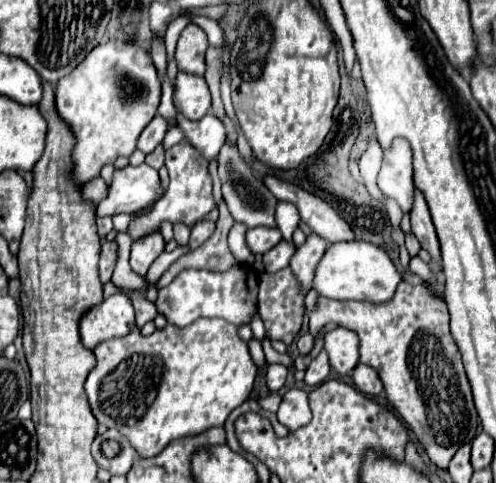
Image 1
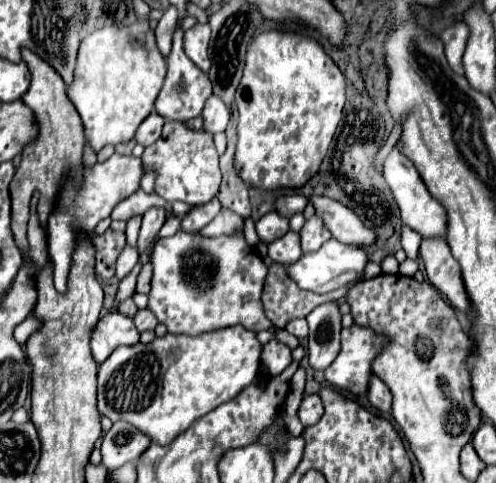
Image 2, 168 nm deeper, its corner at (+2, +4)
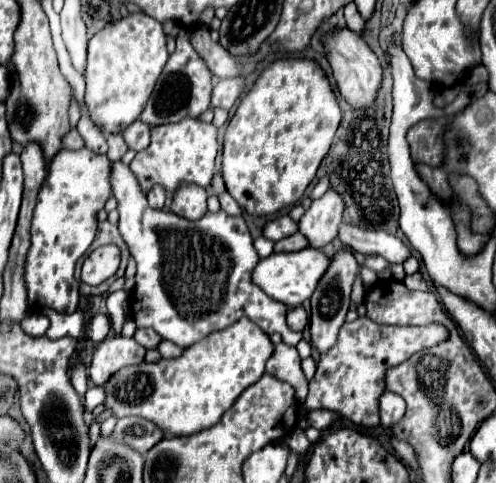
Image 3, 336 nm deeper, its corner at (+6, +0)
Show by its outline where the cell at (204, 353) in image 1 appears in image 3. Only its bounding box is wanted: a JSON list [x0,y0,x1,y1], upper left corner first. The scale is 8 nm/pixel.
[105,317,273,435]

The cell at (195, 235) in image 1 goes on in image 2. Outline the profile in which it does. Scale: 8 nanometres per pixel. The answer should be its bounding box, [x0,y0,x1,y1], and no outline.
[181,199,221,233]

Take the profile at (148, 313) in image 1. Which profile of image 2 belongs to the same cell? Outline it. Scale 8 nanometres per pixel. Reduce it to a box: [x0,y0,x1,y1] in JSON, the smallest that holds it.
[133,309,159,331]

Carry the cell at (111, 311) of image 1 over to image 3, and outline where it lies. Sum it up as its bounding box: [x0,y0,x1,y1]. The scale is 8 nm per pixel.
[89,335,147,387]

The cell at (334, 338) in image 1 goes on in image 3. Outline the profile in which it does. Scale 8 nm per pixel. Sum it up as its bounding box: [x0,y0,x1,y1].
[301,317,449,429]

